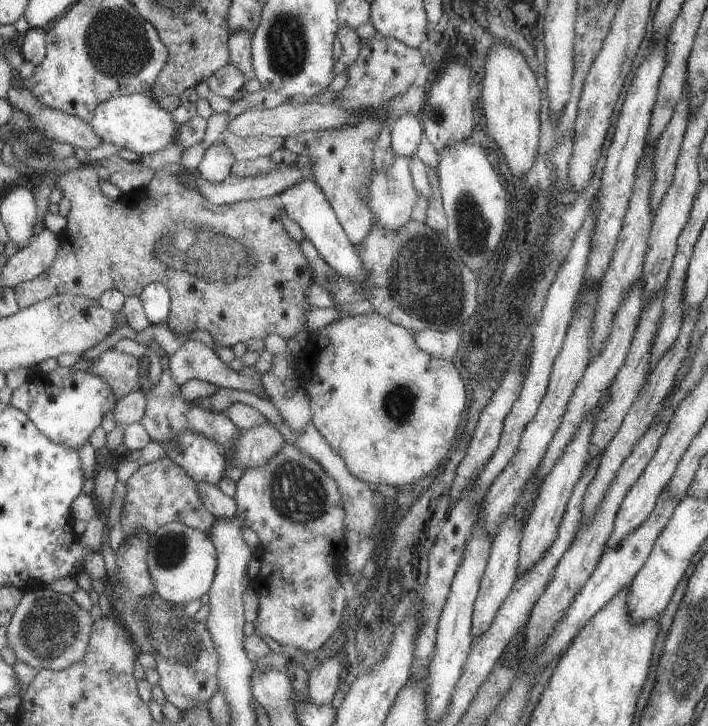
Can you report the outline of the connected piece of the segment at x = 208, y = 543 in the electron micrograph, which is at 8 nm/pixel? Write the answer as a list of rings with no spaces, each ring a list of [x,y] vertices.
[[[178,521],[160,526],[159,530],[151,535],[151,546],[148,549],[147,560],[152,582],[156,584],[156,592],[158,592],[160,598],[164,598],[166,602],[172,602],[172,604],[182,605],[202,598],[204,594],[209,592],[212,582],[215,581],[219,566],[218,551],[215,548],[215,543],[212,542],[211,534],[204,532],[204,530],[184,526],[184,522]]]

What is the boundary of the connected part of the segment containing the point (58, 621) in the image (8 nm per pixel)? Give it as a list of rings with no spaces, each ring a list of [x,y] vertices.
[[[50,587],[28,589],[13,614],[9,647],[14,650],[18,660],[38,671],[54,669],[60,672],[86,658],[95,626],[92,612],[82,608],[72,595],[54,592]]]

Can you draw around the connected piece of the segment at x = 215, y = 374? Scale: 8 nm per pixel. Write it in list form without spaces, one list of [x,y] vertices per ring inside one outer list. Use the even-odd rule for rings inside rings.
[[[200,340],[185,341],[174,354],[169,356],[169,359],[169,370],[172,380],[180,387],[188,382],[188,380],[206,380],[206,382],[216,384],[217,387],[250,392],[250,394],[256,394],[256,396],[263,399],[269,398],[259,375],[244,376],[244,374],[239,374],[235,370],[232,370],[230,366],[218,357],[212,348],[206,346]]]

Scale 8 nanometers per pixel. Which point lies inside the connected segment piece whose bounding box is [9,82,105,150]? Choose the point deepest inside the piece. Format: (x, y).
(58, 126)

